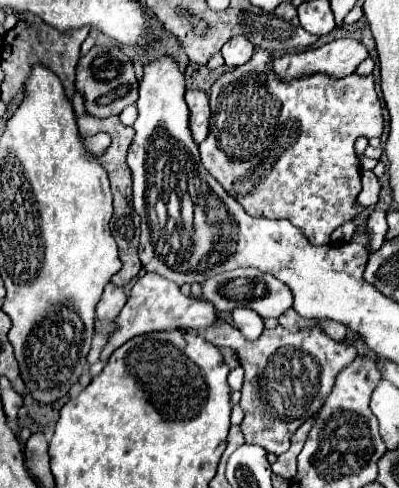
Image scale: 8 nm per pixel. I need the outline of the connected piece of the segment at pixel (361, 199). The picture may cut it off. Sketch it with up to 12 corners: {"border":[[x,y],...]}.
{"border":[[372,171],[362,173],[358,203],[372,207],[378,203],[380,183]]}

